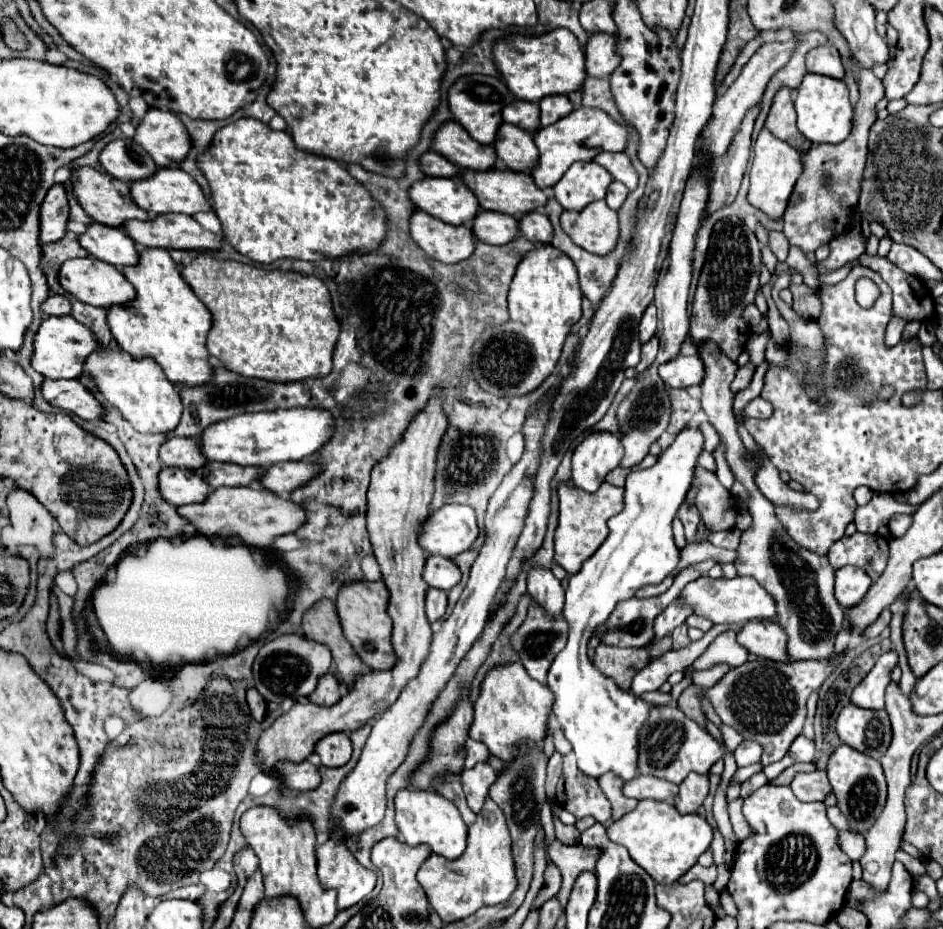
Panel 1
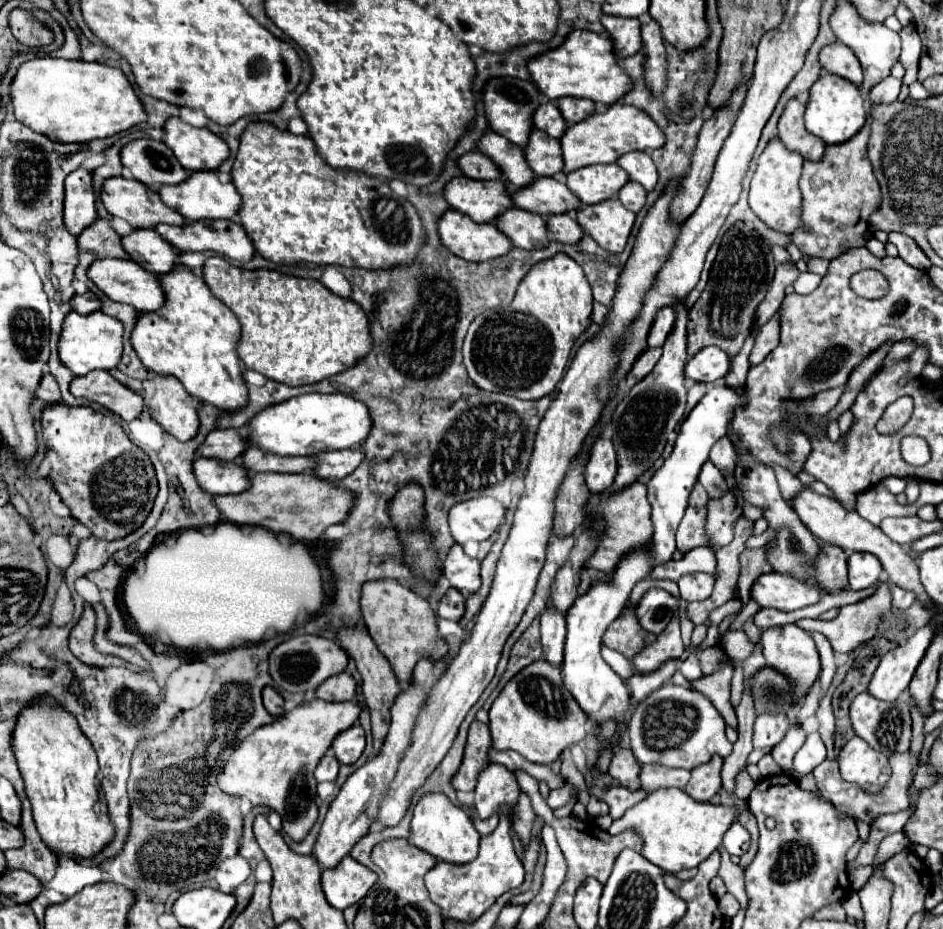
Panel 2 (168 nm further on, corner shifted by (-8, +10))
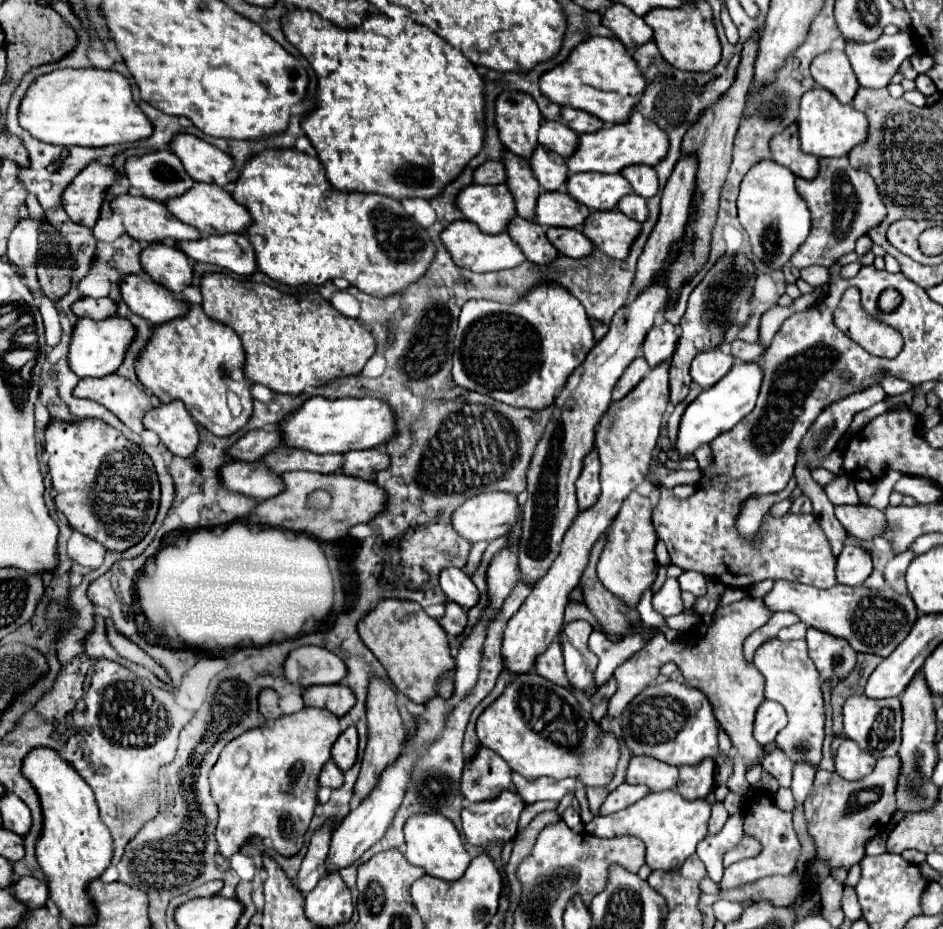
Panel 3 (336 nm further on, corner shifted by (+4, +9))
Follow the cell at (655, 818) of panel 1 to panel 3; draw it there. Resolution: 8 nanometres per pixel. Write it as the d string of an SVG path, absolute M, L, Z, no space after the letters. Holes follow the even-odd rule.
M676 790L648 794L640 802L608 814L596 816L590 824L586 824L586 832L598 838L612 838L622 834L632 834L646 844L646 864L652 870L678 870L686 858L696 852L700 840L708 834L708 820L710 820L710 804L706 800L684 800Z

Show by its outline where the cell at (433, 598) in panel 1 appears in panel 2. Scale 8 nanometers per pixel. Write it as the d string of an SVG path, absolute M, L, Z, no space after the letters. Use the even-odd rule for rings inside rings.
M448 589L446 595L442 597L440 601L440 607L438 607L438 615L444 617L444 619L450 619L450 621L460 621L464 617L464 611L466 611L466 599L460 591L456 589Z

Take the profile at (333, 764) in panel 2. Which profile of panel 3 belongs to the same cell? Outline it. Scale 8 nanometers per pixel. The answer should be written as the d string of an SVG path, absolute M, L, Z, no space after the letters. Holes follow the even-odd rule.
M328 760L318 774L318 784L328 786L328 788L340 788L342 782L344 782L342 770L338 770L338 766L332 760Z

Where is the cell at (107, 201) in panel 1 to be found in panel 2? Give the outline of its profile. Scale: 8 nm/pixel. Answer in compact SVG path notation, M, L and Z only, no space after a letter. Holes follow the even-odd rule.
M124 177L106 179L104 189L102 189L102 203L110 215L122 217L134 229L154 229L160 223L168 223L168 225L184 225L186 223L186 219L180 213L176 213L174 209L170 209L168 205L162 203L162 199L158 197L156 191L148 189L146 185L140 185L140 181L134 181L134 179L124 179Z

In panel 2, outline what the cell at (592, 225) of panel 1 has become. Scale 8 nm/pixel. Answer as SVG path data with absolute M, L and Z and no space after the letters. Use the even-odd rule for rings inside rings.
M608 199L578 211L578 223L602 249L622 253L636 215L628 211L618 199Z

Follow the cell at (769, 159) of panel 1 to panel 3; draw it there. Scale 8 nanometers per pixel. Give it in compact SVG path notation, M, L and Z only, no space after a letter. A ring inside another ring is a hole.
M760 160L748 170L748 174L742 178L740 184L738 196L740 224L750 236L754 254L774 268L782 268L810 234L810 212L806 202L798 196L794 188L794 178L796 176L786 166L780 166L774 160ZM768 236L774 236L776 240L774 252L768 252L764 246Z

